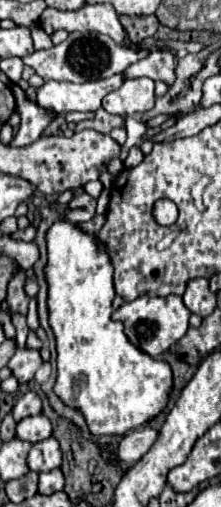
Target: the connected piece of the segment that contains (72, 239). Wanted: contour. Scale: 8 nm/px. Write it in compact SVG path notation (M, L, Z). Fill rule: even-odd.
M60 219L54 223L46 235L48 241L48 311L50 325L56 335L56 385L54 393L62 399L64 405L78 409L92 435L126 435L132 429L144 427L148 421L158 417L168 405L172 393L172 369L166 361L158 361L148 353L142 353L138 347L130 345L124 325L112 321L112 263L108 251L94 239L94 235L82 233L74 223Z

